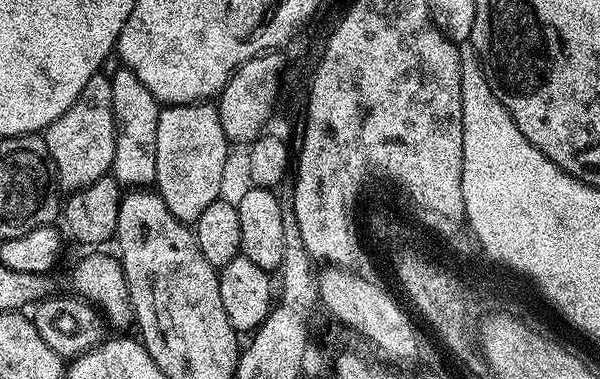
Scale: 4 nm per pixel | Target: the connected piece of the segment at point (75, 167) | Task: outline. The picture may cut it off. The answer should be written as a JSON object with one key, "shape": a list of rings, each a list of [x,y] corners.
{"shape":[[[101,73],[90,78],[88,85],[80,89],[80,97],[68,110],[56,117],[44,132],[46,148],[54,162],[59,188],[73,193],[100,181],[100,177],[111,174],[116,153],[116,133],[112,109],[112,85],[110,79]]]}

